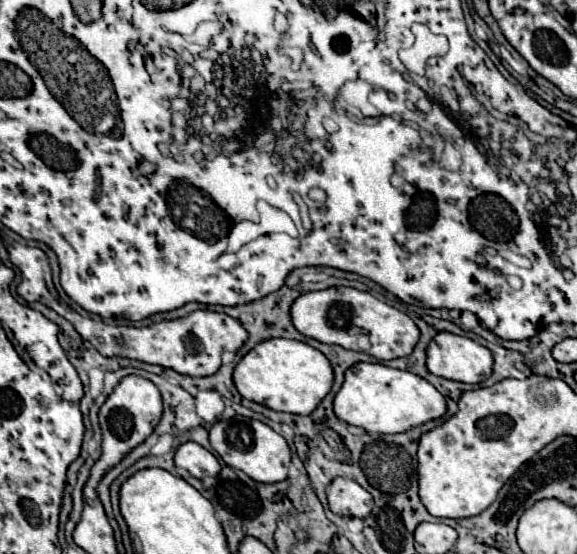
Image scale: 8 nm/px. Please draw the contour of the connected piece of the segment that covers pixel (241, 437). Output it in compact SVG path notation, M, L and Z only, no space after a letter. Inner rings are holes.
M244 416L218 420L210 428L210 444L228 466L246 472L250 478L258 482L280 482L288 476L290 466L288 442L260 420L250 420Z

